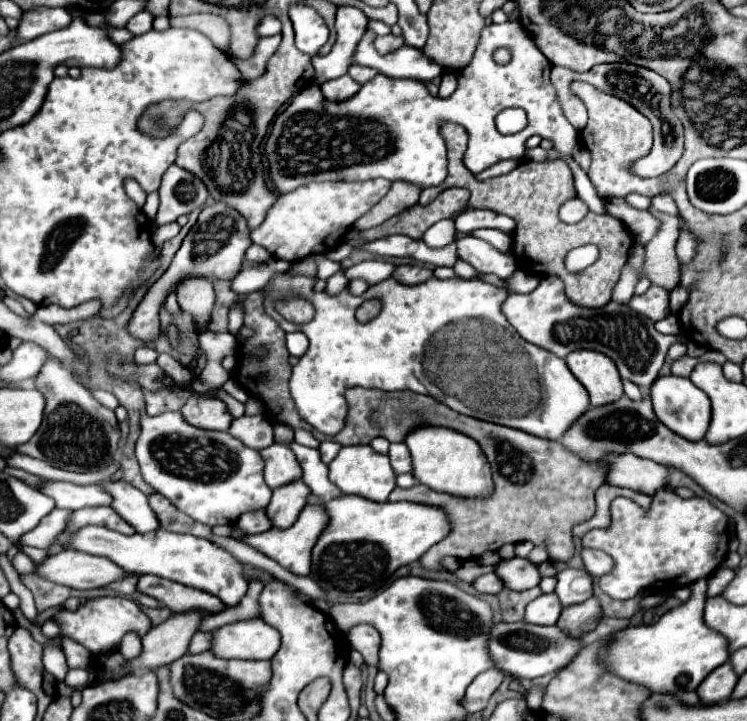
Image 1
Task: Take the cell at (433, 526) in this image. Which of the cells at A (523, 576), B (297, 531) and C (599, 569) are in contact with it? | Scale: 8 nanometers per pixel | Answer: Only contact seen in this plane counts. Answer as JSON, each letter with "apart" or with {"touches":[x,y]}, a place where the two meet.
{"A":"apart","B":{"touches":[318,537]},"C":"apart"}

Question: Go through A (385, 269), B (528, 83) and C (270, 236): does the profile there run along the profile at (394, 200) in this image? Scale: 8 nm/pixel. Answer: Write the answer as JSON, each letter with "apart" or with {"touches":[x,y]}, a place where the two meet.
{"A":"apart","B":{"touches":[408,183]},"C":{"touches":[373,205]}}

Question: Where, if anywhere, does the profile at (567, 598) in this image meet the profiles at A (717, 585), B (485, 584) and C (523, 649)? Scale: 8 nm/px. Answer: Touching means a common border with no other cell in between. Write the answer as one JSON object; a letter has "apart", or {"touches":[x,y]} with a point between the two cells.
{"A":"apart","B":"apart","C":"apart"}

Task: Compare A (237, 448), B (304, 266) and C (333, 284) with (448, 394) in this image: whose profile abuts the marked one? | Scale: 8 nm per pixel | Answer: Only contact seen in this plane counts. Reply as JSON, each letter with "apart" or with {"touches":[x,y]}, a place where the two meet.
{"A":"apart","B":{"touches":[302,275]},"C":{"touches":[334,294]}}

